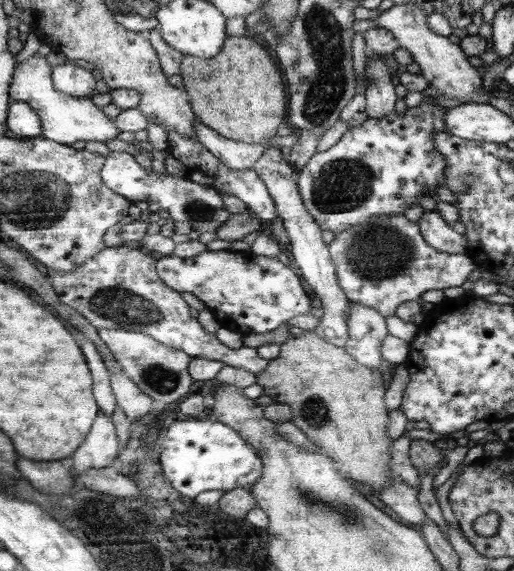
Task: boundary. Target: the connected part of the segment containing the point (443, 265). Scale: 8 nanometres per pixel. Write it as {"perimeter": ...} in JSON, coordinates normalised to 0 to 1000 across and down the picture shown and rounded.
{"perimeter":[[[825,368],[817,392],[794,385],[786,375],[739,378],[698,396],[656,406],[642,427],[644,452],[652,459],[660,497],[685,529],[700,529],[732,539],[743,552],[767,552],[770,539],[786,527],[811,527],[821,513],[837,506],[903,501],[922,471],[932,471],[914,454],[909,440],[909,419],[889,408],[879,394],[846,368]]]}

